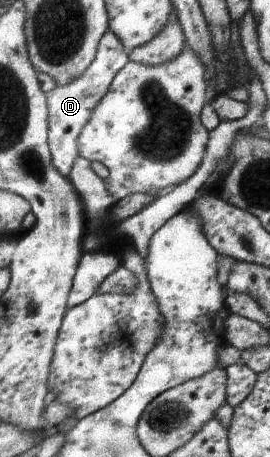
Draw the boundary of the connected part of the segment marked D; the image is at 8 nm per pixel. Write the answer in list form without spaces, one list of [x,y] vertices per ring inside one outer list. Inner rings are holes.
[[[107,31],[98,45],[97,55],[93,63],[86,69],[81,77],[64,86],[54,85],[48,93],[47,101],[50,106],[50,153],[53,163],[59,173],[67,177],[73,171],[75,161],[79,157],[79,135],[89,123],[93,109],[97,108],[111,88],[114,77],[118,71],[129,61],[128,53],[125,51],[122,41],[115,33]]]

